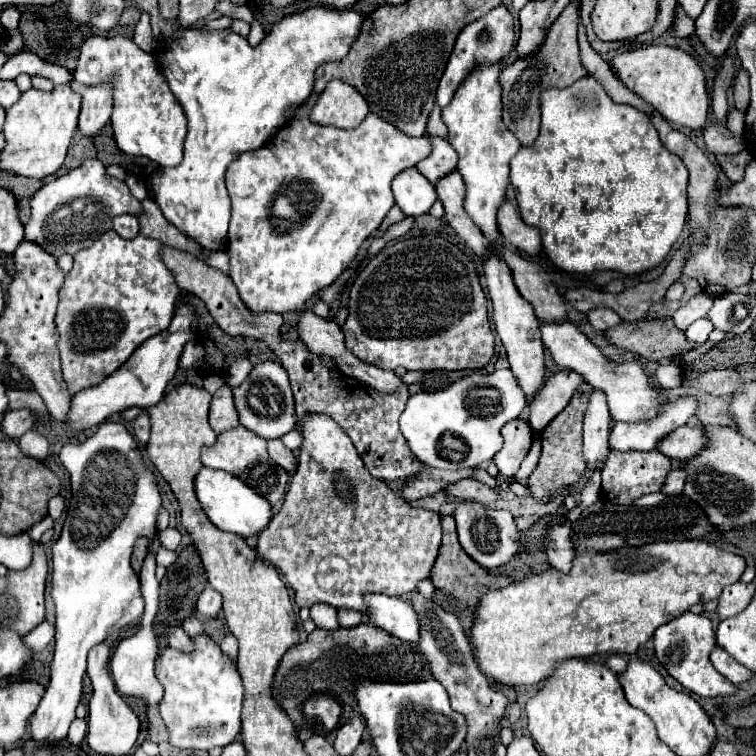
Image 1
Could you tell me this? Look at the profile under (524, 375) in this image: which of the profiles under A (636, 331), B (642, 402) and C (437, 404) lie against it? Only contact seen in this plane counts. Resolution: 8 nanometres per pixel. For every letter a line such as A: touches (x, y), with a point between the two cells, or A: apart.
A: apart
B: touches (540, 335)
C: touches (518, 385)

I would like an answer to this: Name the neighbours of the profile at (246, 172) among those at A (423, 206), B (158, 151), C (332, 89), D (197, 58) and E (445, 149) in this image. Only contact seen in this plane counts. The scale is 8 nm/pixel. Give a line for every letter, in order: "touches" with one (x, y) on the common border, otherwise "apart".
A: touches (393, 180)
B: apart
C: touches (335, 126)
D: touches (226, 187)
E: touches (429, 152)

